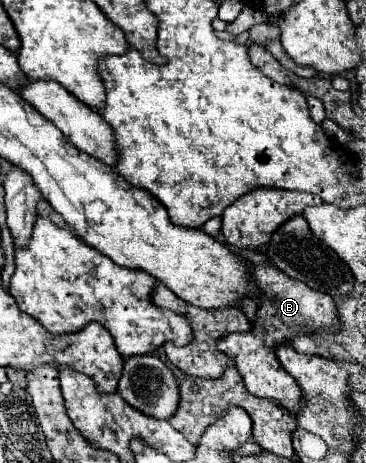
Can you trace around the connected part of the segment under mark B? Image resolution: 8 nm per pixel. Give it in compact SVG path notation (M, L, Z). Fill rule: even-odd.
M255 266L253 280L263 292L259 300L261 310L257 312L255 330L247 334L229 334L217 342L219 344L217 348L235 362L239 374L245 380L247 390L253 396L275 400L281 408L295 414L295 408L299 408L299 384L295 384L295 380L291 380L291 376L283 372L283 366L275 356L275 344L291 344L291 336L297 332L309 336L315 334L317 330L333 330L333 332L341 330L337 306L331 296L311 290L307 284L289 278L279 268L273 266Z

